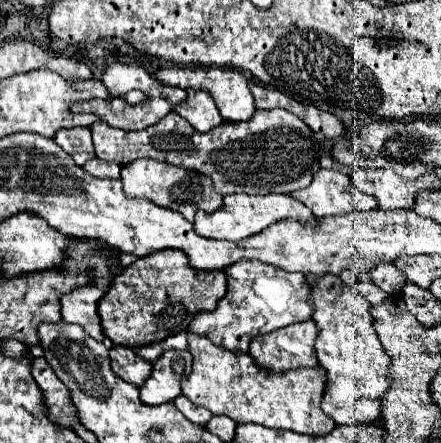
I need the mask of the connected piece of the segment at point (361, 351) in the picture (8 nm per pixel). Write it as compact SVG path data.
M324 275L312 289L312 303L316 307L312 319L318 325L316 357L326 371L328 383L322 397L322 409L338 425L378 423L382 415L380 397L390 387L392 357L384 351L376 331L370 303L360 291L346 285L336 275Z

